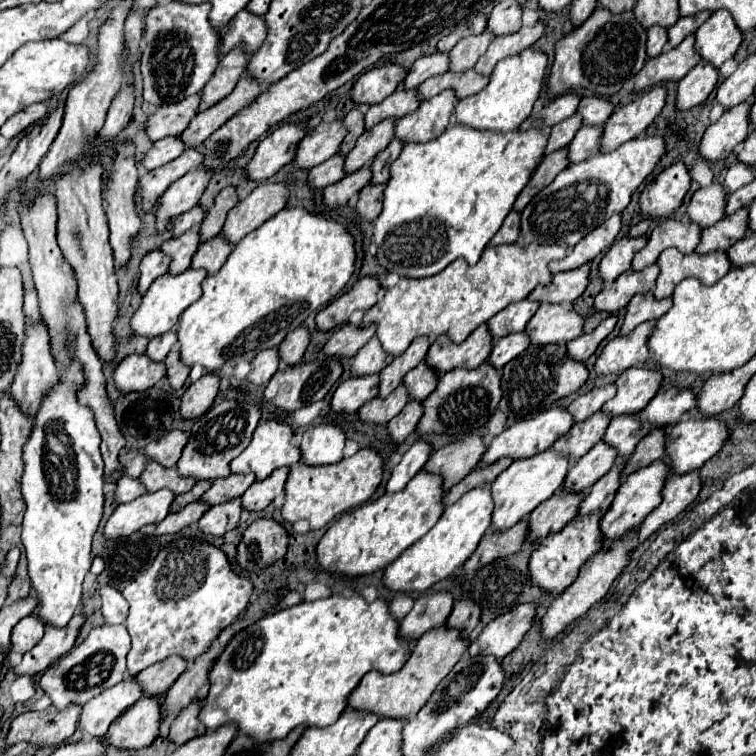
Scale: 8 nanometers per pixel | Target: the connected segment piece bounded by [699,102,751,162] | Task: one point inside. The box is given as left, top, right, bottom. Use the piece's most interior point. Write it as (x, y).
(720, 139)

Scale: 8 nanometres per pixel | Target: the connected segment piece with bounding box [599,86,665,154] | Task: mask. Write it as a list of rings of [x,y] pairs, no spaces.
[[[655,86],[647,94],[633,100],[631,104],[617,108],[603,126],[599,152],[607,154],[609,150],[615,150],[621,144],[639,136],[641,132],[645,132],[645,128],[661,112],[663,104],[665,104],[665,88]]]

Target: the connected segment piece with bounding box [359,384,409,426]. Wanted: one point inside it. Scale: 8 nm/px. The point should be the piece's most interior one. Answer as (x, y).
(379, 411)

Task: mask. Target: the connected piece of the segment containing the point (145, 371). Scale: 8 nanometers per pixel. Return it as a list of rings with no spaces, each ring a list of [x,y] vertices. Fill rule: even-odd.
[[[131,354],[113,370],[113,382],[121,392],[147,390],[165,376],[165,364],[157,364],[143,354]]]

